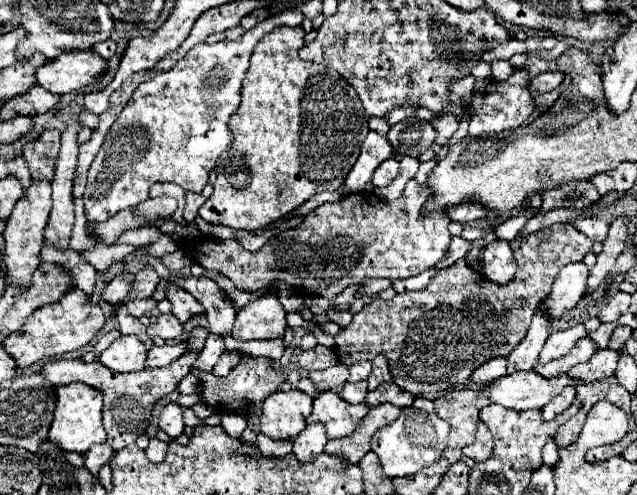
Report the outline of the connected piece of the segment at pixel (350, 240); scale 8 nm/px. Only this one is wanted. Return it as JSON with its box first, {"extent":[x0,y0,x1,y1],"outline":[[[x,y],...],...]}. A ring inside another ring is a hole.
{"extent":[197,180,451,302],"outline":[[[409,180],[403,194],[393,202],[381,200],[367,192],[349,194],[339,202],[323,204],[309,212],[301,226],[283,232],[275,240],[269,240],[259,252],[247,252],[237,240],[213,240],[207,252],[197,256],[197,262],[205,270],[223,272],[229,280],[235,282],[239,290],[245,292],[257,292],[269,286],[269,282],[279,280],[299,290],[301,294],[323,296],[333,302],[351,284],[361,284],[367,278],[411,278],[427,268],[433,268],[445,256],[451,240],[447,230],[451,220],[445,212],[435,212],[435,216],[419,216],[419,204],[425,204],[427,200],[431,200],[431,188],[427,188],[427,184],[417,184],[415,180]]]}

